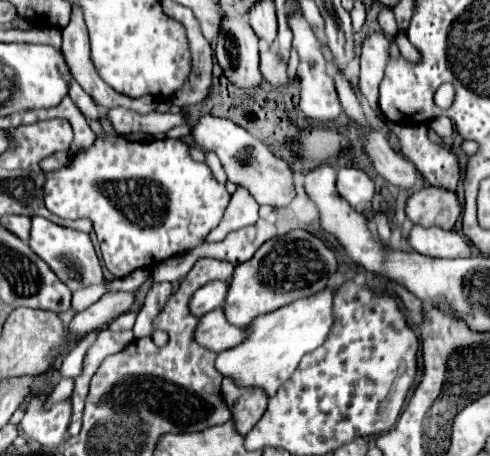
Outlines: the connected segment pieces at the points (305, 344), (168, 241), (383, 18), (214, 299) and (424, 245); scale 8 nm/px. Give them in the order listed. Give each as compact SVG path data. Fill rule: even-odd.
M326 287L320 293L304 299L296 299L282 309L266 313L252 323L252 335L238 347L226 349L218 353L216 369L224 377L232 377L236 385L244 387L262 387L270 397L280 389L288 377L292 377L300 359L318 349L328 337L328 329L332 329L332 301L334 301L336 287Z
M100 115L98 121L102 125L102 135L96 135L96 141L88 149L72 155L68 165L46 173L46 209L62 219L90 219L94 233L98 235L104 265L114 277L124 277L142 267L150 269L160 261L198 247L204 237L222 221L222 213L230 203L230 193L226 187L214 179L206 163L196 163L190 157L184 141L154 139L136 143L116 133L106 115Z
M386 8L384 10L381 10L377 20L382 32L387 37L395 37L398 34L396 19L391 9Z
M210 281L204 289L198 289L190 301L190 311L194 315L206 315L212 309L224 305L224 297L228 295L228 281Z
M414 225L410 229L408 243L416 253L428 255L428 257L470 257L474 253L472 241L468 237L460 235L458 231L444 231L438 227L418 227Z

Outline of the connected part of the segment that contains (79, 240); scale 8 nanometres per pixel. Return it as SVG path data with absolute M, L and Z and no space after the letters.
M32 217L32 231L30 231L30 247L38 257L42 257L50 269L70 287L70 291L78 291L92 283L100 283L104 279L100 261L96 257L94 245L88 233L80 233L74 229L60 227L44 217Z

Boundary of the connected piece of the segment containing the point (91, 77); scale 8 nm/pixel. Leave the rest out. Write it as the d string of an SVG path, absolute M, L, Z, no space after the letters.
M76 5L72 7L72 19L70 19L70 23L62 29L62 55L64 55L66 63L68 63L68 67L70 67L72 75L74 75L74 79L82 85L82 89L84 89L88 95L92 95L92 99L94 99L94 101L98 103L98 107L102 107L104 111L108 111L108 109L112 109L112 107L118 107L118 105L120 105L120 107L128 107L128 109L138 111L138 113L150 113L150 111L156 109L156 105L158 105L158 99L156 99L156 97L130 99L130 97L126 97L126 95L116 93L112 87L108 87L108 85L100 79L100 75L96 73L96 67L92 65L92 59L90 59L88 31L86 31L86 25L84 25L84 19L82 19L82 11L80 11Z

